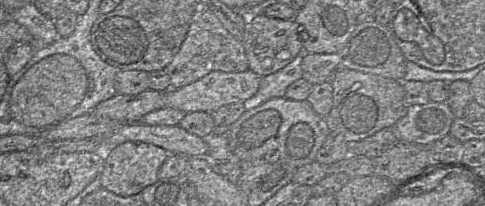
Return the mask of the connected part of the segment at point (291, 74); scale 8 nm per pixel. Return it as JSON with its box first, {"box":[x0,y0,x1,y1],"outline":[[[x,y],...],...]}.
{"box":[243,44,318,111],"outline":[[[302,44],[302,51],[295,57],[293,61],[291,61],[288,65],[286,65],[281,70],[270,74],[268,76],[263,76],[260,78],[259,82],[259,89],[257,93],[251,97],[250,99],[246,100],[243,105],[245,107],[245,111],[254,109],[259,105],[263,104],[264,102],[272,99],[272,98],[282,98],[285,96],[287,88],[295,81],[303,78],[302,76],[302,60],[306,54],[318,54],[318,53],[309,53],[303,51],[303,44]]]}

